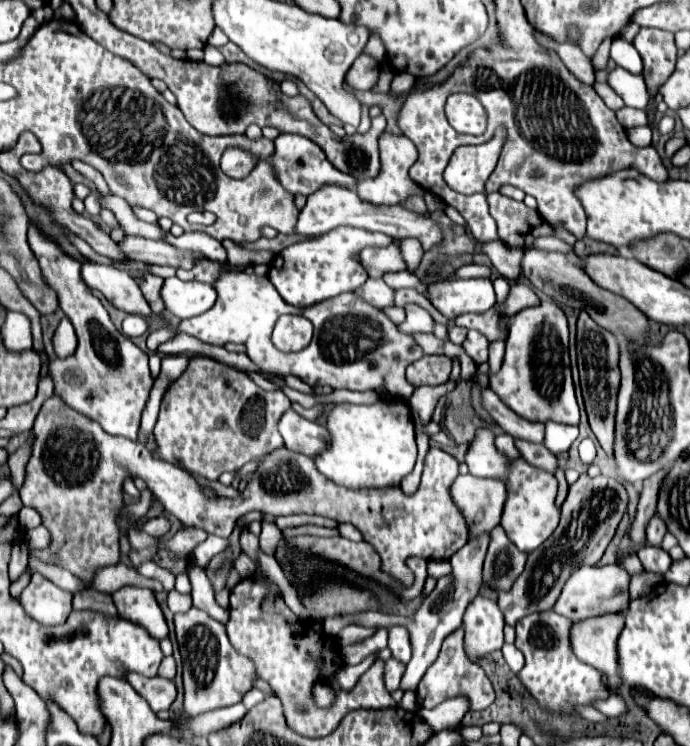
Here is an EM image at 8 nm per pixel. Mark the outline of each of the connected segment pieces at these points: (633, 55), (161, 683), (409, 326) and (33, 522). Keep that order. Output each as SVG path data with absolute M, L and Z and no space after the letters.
M615 38L613 46L611 46L611 60L615 60L621 68L633 72L633 74L641 74L643 64L641 64L641 56L639 52L633 48L633 44L629 44L623 38Z
M129 672L127 680L137 690L137 694L141 694L149 702L149 706L151 706L153 712L169 710L169 706L173 704L175 696L177 696L175 682L167 680L167 678L161 678L161 676L147 678L147 676Z
M407 304L405 314L407 314L407 320L397 326L399 332L413 334L413 332L431 332L433 330L433 318L425 308L421 308L417 304Z
M23 506L23 510L19 512L19 524L25 528L25 530L31 530L31 528L37 528L41 524L41 516L33 510L33 508L27 508Z

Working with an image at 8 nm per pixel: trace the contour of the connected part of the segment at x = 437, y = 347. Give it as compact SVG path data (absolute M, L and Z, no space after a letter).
M413 334L413 338L423 348L423 352L429 352L429 354L445 352L445 340L435 338L433 334Z

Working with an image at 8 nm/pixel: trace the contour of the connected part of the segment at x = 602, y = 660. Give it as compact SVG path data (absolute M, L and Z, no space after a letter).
M601 616L575 622L569 634L573 654L581 662L605 672L609 676L609 686L621 684L621 680L617 678L617 660L615 660L615 644L621 630L623 616Z

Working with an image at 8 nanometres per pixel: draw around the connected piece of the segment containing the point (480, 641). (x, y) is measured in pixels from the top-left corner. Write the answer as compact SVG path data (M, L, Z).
M479 594L467 608L463 618L465 632L465 654L467 658L477 664L487 654L501 650L503 646L503 614L497 602L489 596Z

